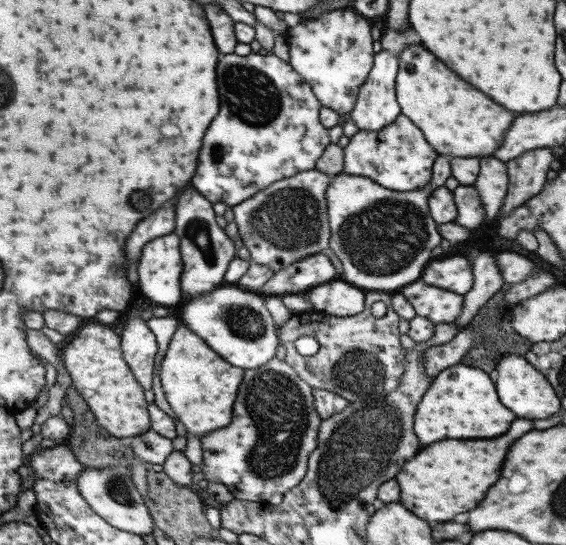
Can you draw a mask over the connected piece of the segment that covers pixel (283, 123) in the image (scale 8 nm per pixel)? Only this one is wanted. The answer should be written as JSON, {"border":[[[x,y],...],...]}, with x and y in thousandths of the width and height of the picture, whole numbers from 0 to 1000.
{"border":[[[445,94],[436,103],[396,99],[392,112],[385,112],[382,134],[392,193],[385,215],[375,222],[371,237],[360,248],[357,281],[350,288],[350,310],[339,325],[339,339],[367,369],[420,376],[489,332],[557,310],[560,292],[585,262],[581,239],[564,220],[567,189],[548,156],[511,114],[481,97],[461,101]]]}

